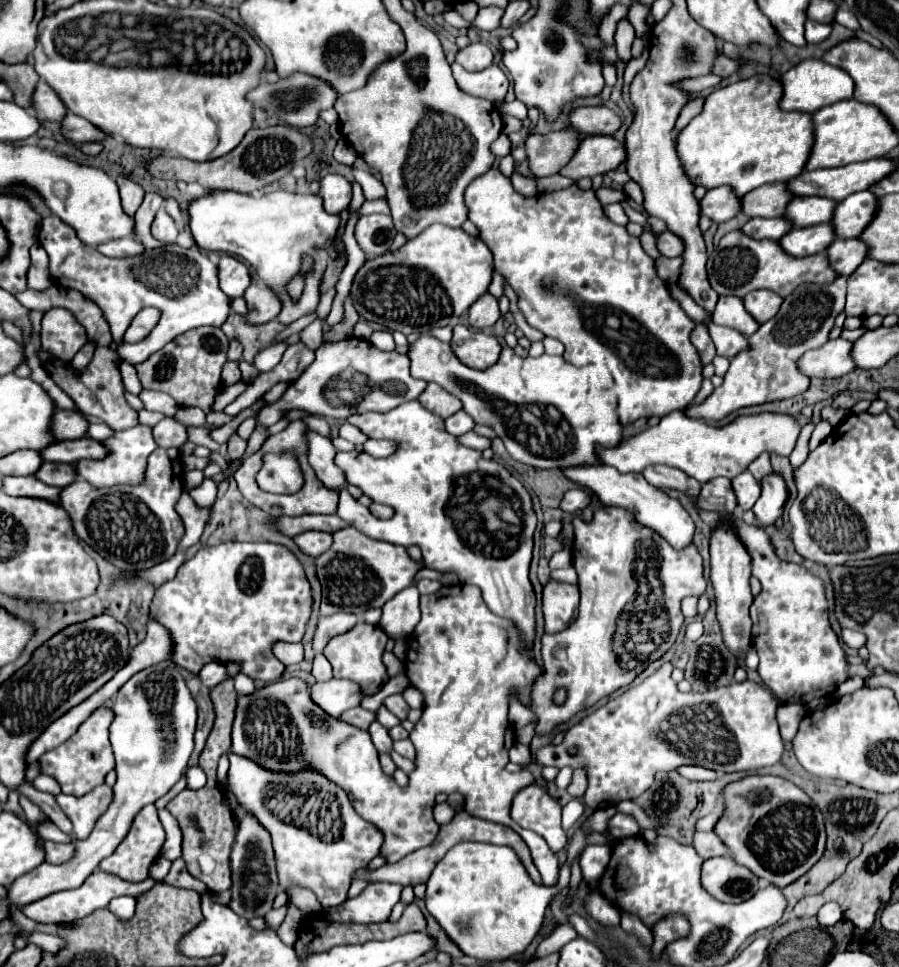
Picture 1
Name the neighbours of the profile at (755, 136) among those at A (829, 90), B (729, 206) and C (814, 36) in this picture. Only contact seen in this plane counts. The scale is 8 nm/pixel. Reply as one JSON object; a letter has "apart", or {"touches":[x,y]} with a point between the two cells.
{"A":{"touches":[785,110]},"B":{"touches":[728,186]},"C":"apart"}

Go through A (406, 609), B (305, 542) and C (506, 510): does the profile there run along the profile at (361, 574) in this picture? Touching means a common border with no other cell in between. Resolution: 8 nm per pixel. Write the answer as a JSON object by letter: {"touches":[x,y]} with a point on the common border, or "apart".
{"A":{"touches":[396,593]},"B":{"touches":[329,548]},"C":{"touches":[376,540]}}

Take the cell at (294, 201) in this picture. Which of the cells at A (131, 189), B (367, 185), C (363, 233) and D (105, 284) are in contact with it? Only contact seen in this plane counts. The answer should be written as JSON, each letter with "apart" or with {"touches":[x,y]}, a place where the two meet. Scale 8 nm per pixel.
{"A":"apart","B":"apart","C":"apart","D":{"touches":[200,248]}}

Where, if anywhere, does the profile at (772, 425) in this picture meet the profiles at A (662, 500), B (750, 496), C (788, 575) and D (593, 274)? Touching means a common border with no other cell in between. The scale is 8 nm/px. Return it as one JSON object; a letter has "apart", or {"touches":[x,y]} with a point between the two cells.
{"A":{"touches":[620,471]},"B":{"touches":[738,473]},"C":{"touches":[676,468]},"D":{"touches":[671,412]}}

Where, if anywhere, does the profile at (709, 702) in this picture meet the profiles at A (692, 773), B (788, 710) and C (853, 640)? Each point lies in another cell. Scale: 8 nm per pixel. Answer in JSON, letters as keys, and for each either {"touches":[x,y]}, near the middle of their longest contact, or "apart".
{"A":{"touches":[697,765]},"B":{"touches":[778,724]},"C":"apart"}

